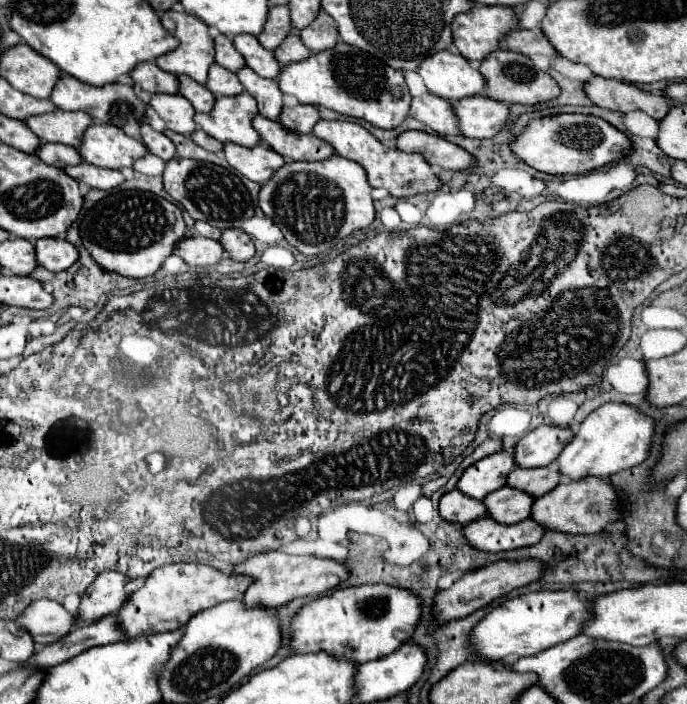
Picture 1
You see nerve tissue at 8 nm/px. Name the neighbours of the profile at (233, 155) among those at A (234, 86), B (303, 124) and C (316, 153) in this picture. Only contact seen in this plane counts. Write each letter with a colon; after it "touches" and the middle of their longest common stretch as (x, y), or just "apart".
A: apart
B: apart
C: touches (273, 150)

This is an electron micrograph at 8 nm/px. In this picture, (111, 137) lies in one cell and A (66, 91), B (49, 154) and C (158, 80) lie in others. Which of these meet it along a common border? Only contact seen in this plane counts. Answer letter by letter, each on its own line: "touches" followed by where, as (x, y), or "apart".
A: touches (107, 123)
B: touches (79, 155)
C: apart

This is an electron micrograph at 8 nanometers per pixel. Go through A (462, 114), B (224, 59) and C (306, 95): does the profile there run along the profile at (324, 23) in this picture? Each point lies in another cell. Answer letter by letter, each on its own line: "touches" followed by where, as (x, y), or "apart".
A: apart
B: apart
C: touches (326, 49)

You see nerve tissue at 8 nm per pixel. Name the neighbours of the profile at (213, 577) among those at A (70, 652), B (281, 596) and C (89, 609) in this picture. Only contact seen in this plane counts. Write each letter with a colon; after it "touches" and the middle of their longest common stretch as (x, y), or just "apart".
A: touches (120, 626)
B: touches (246, 575)
C: touches (123, 605)

